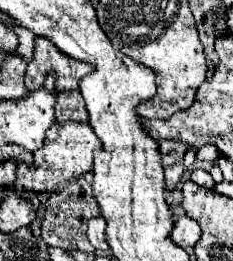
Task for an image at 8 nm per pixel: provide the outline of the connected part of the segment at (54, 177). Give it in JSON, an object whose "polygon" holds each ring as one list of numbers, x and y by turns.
{"polygon":[[55,122,47,130,47,140,41,150,33,154,33,164,17,166,17,182,31,192,45,192,59,182,79,178,93,168,93,154,101,150,101,142,87,122]]}

